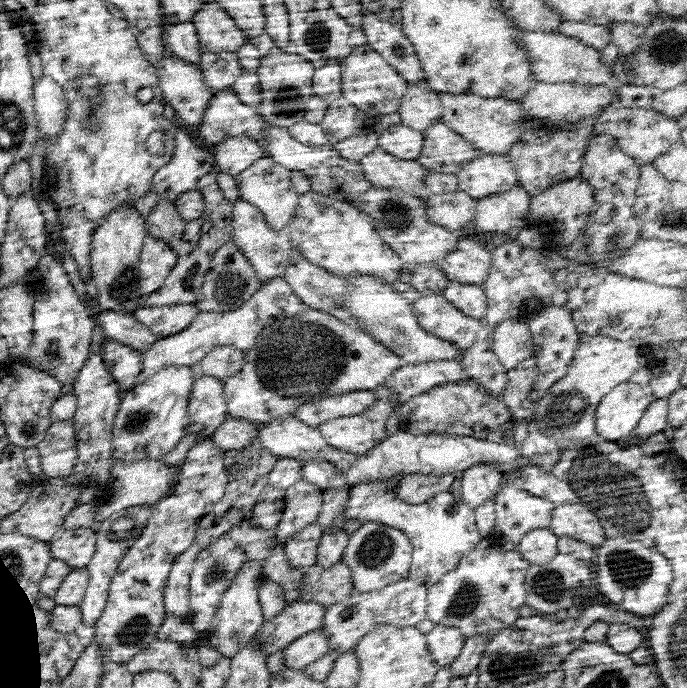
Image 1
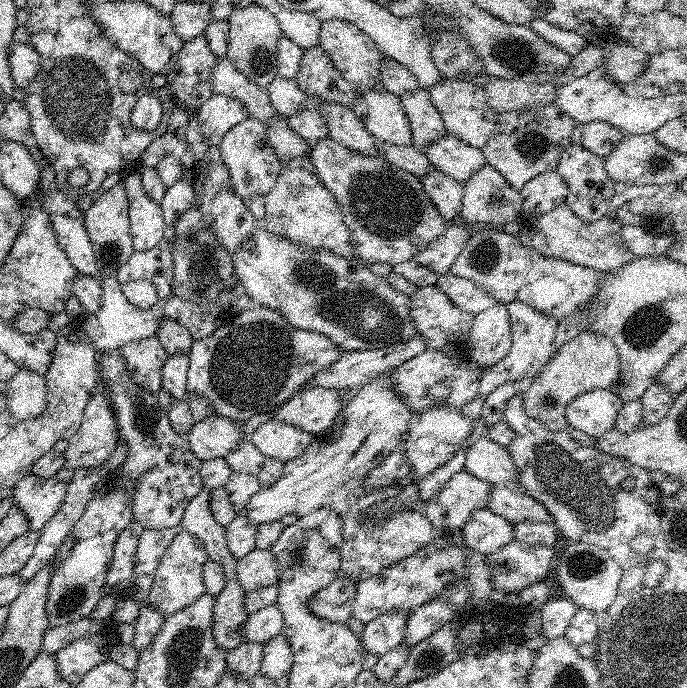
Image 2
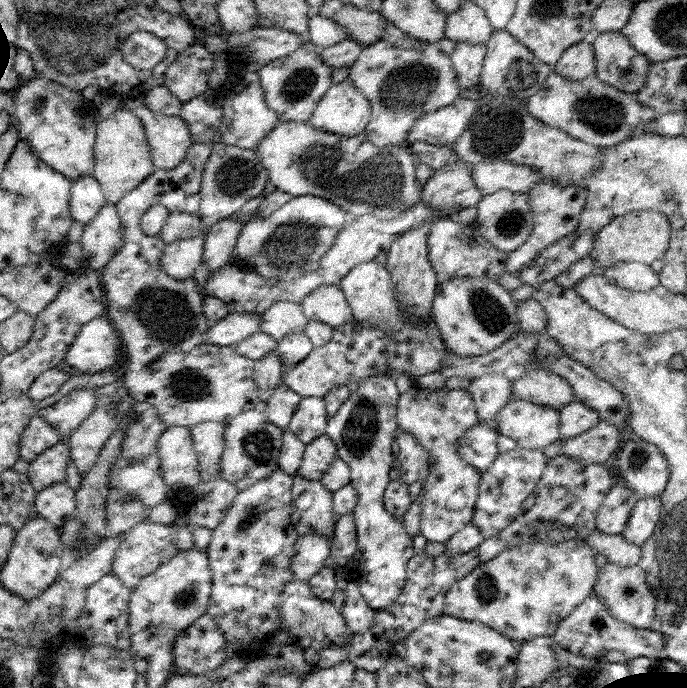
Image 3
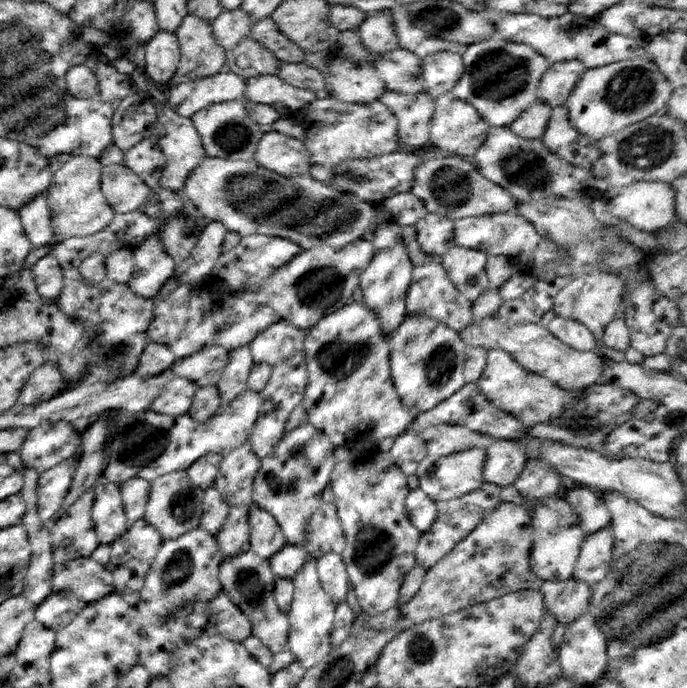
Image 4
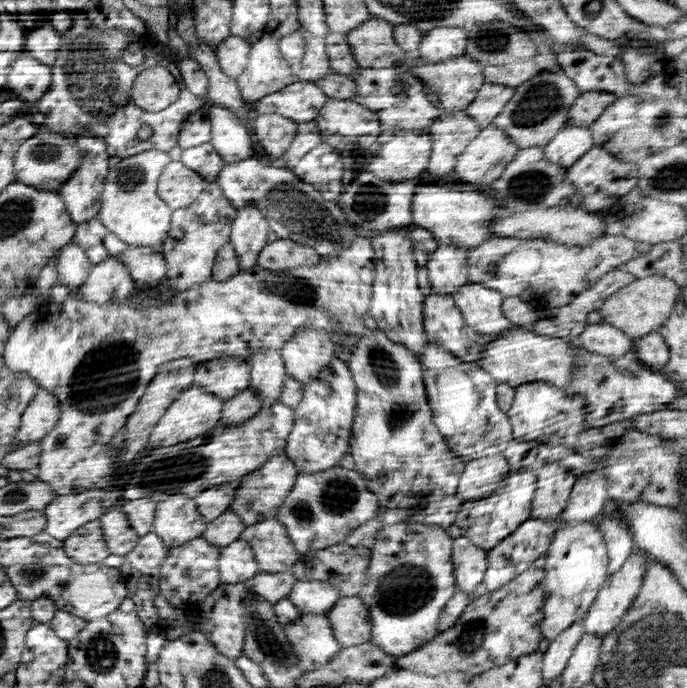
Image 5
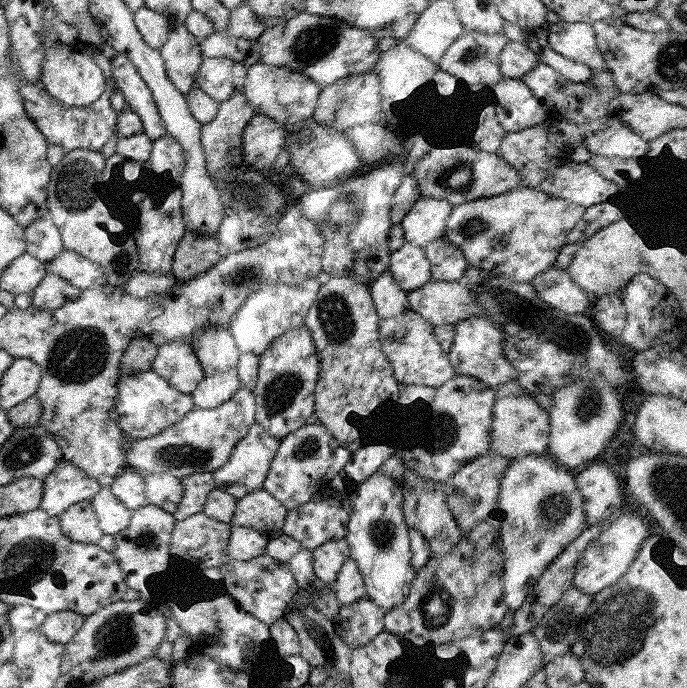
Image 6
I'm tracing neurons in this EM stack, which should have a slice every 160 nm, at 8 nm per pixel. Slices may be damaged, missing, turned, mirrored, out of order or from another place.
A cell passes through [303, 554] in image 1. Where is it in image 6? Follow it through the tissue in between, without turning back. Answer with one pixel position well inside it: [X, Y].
[251, 463]

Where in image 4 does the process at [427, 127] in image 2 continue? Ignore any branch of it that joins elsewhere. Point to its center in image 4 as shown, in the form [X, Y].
[377, 34]

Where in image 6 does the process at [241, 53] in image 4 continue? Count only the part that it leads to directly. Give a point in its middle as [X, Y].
[202, 0]

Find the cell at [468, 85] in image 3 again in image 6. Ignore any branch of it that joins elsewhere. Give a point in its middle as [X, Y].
[406, 73]

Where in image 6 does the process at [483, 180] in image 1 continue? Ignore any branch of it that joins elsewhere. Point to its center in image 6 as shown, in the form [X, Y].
[391, 11]

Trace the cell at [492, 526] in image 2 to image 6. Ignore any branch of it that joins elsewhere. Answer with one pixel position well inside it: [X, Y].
[456, 426]

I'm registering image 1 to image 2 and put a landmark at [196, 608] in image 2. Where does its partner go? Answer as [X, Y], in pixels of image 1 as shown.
[252, 634]

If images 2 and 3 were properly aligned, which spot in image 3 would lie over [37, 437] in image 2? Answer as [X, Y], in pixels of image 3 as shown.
[36, 364]

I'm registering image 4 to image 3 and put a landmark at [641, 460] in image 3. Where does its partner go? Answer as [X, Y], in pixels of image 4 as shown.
[576, 509]

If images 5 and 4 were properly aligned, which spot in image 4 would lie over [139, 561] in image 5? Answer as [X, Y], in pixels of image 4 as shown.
[127, 546]

